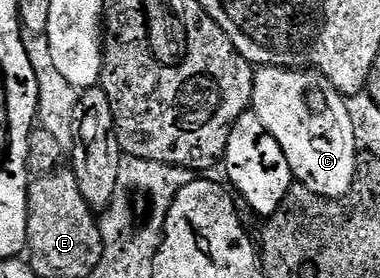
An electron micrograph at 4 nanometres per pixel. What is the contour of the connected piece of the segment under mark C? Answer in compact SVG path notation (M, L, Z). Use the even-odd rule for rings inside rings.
M263 66L255 73L251 108L265 122L265 130L281 142L285 158L289 158L292 177L306 188L330 192L331 198L346 196L351 191L357 171L357 143L352 119L342 92L324 87L323 112L311 112L307 99L315 88L316 73L297 68Z

